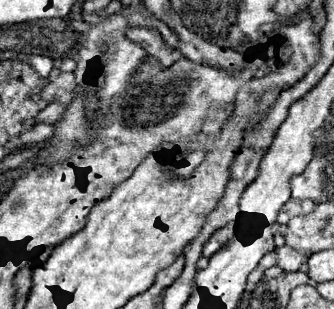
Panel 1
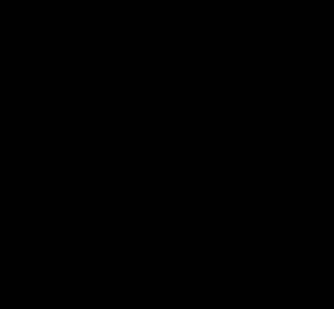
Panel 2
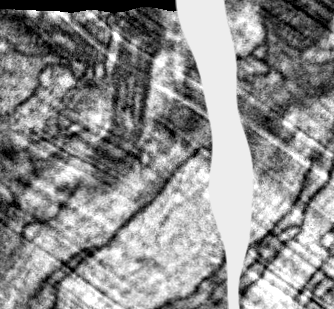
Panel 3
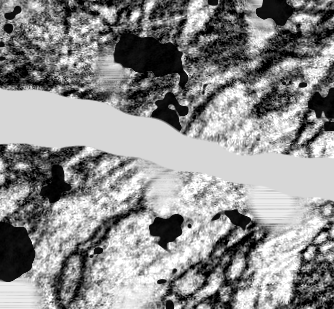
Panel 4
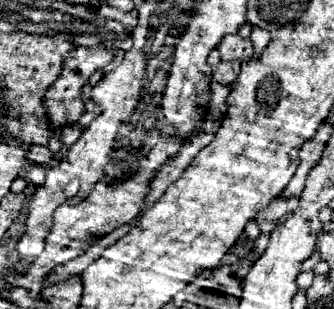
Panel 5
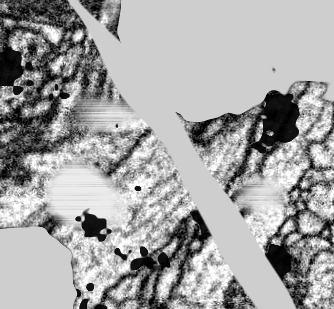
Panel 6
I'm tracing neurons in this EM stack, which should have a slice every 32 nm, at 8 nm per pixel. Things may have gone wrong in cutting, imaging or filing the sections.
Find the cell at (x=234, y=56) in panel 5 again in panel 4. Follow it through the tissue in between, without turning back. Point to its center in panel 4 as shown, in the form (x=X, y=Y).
(x=241, y=4)

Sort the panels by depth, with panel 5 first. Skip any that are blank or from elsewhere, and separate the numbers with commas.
5, 3, 4, 6, 1

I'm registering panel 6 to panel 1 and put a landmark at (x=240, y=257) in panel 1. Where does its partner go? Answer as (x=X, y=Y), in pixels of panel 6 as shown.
(x=263, y=222)

